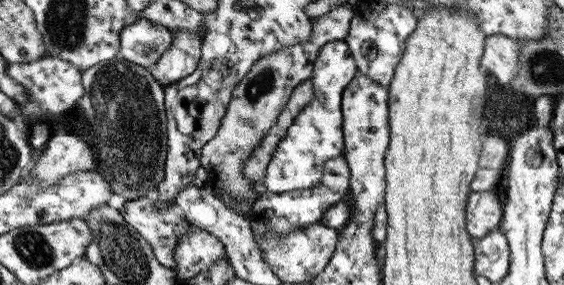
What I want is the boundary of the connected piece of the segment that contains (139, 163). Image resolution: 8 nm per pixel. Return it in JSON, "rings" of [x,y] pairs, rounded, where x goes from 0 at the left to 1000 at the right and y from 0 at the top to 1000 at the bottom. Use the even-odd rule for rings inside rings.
{"rings":[[[207,193],[199,211],[179,214],[152,242],[144,267],[151,333],[135,382],[145,389],[160,439],[160,512],[168,558],[170,604],[181,607],[199,653],[200,677],[215,684],[223,709],[261,691],[262,670],[277,663],[293,635],[293,568],[298,551],[298,389],[293,382],[293,302],[259,232],[229,218]]]}

